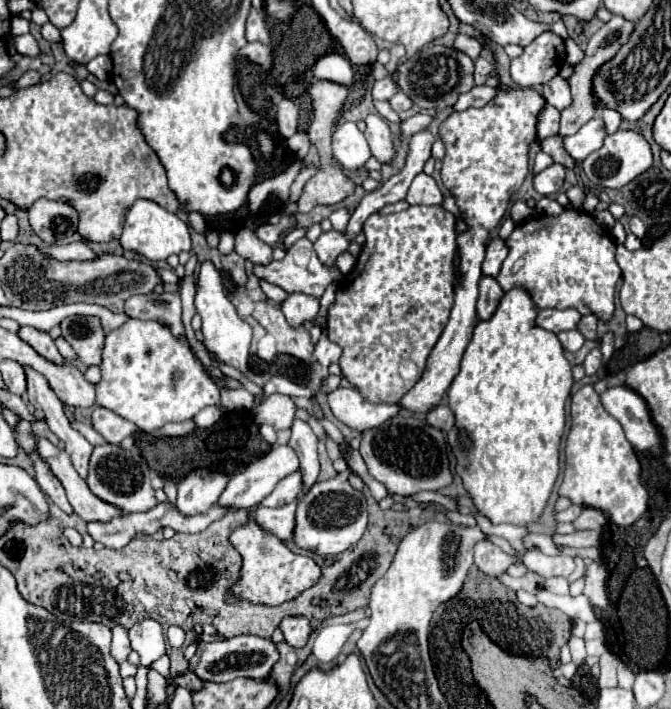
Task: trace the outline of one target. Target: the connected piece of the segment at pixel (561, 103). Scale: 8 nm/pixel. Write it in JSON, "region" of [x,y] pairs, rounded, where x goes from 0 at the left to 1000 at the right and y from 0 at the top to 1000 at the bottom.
{"region":[[[827,106],[818,117],[809,120],[809,137],[818,148],[830,151],[833,157],[848,151],[851,145],[851,131],[848,131],[848,117],[836,109],[836,106]]]}

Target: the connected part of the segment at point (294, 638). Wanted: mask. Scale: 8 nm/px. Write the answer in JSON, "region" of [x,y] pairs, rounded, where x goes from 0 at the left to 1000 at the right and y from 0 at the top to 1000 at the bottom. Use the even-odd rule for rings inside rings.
{"region":[[[425,870],[416,882],[416,887],[425,896],[425,904],[434,913],[455,913],[461,896],[463,896],[463,882],[461,873],[455,870]]]}

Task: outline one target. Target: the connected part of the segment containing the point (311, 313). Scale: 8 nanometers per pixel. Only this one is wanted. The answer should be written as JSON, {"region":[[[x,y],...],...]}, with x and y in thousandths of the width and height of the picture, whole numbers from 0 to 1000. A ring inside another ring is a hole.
{"region":[[[431,416],[419,427],[419,439],[428,447],[434,461],[449,461],[458,453],[466,453],[475,439],[475,422],[466,422],[461,416]]]}

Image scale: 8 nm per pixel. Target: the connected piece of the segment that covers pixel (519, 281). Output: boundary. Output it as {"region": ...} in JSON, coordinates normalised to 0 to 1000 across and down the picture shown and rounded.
{"region":[[[839,298],[830,306],[797,303],[768,320],[756,337],[759,360],[741,388],[750,410],[782,405],[803,436],[854,433],[866,444],[887,441],[908,453],[914,444],[917,402],[925,379],[917,368],[917,340],[872,298]]]}

